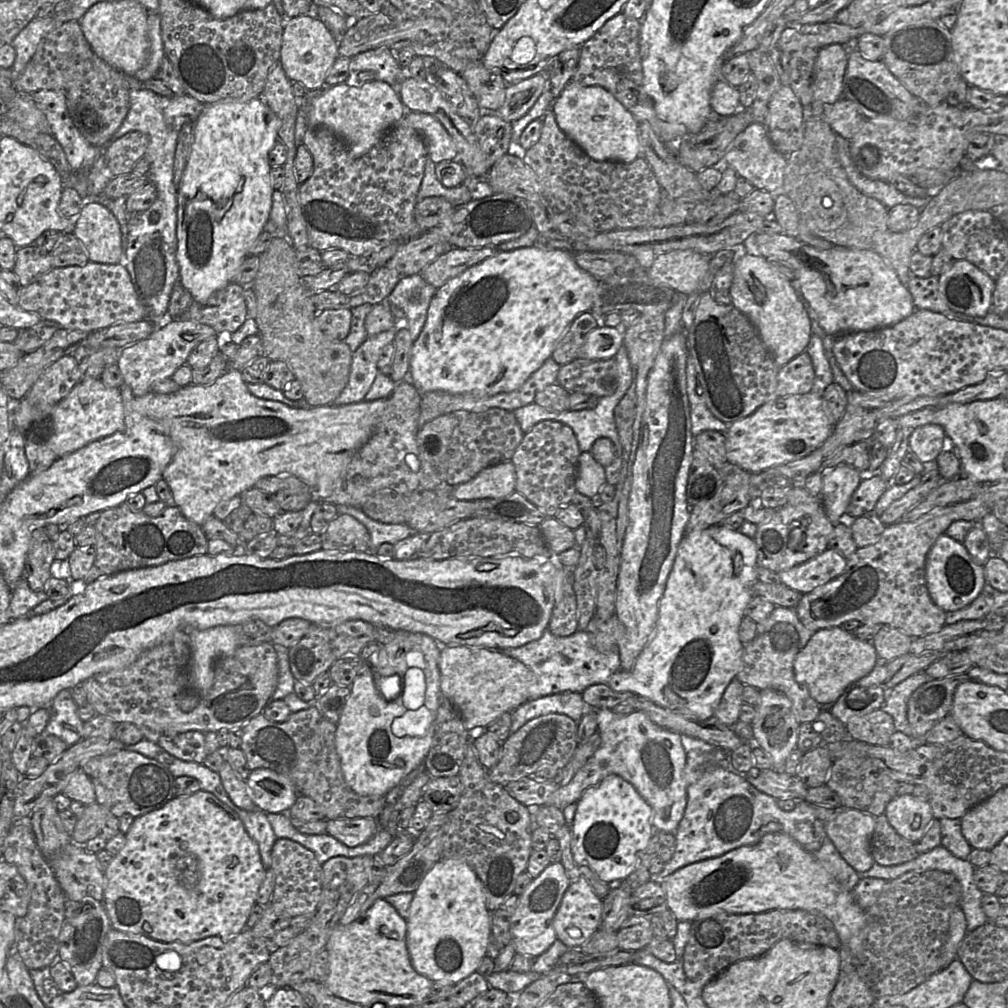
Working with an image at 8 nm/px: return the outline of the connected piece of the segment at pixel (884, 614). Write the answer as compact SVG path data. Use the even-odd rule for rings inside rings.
M972 498L968 501L951 506L937 508L909 522L896 522L885 527L880 539L857 550L847 559L844 571L812 592L803 594L794 608L800 622L808 629L817 631L822 628L838 627L848 620L858 620L861 624L894 627L912 638L919 638L938 632L944 625L946 613L931 599L925 580L925 564L927 555L937 540L946 533L951 523L957 520L967 520L974 523L992 512L984 498Z

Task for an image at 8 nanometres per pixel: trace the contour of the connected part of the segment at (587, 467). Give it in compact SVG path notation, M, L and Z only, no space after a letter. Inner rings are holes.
M581 452L575 477L576 491L590 499L597 499L605 483L605 468L594 459L591 452Z

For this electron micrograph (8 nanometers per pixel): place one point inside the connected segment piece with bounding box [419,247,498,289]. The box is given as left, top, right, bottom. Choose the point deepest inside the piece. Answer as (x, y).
(455, 261)

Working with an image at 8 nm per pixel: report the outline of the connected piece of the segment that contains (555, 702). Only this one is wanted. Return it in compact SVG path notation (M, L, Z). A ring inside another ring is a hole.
M563 692L528 700L512 711L511 733L518 731L529 720L550 714L564 714L577 723L591 710L581 693Z

